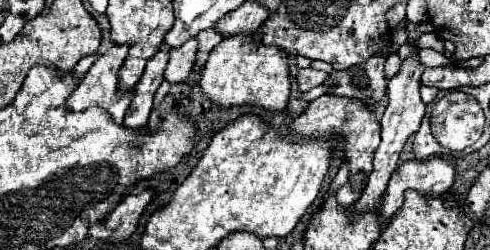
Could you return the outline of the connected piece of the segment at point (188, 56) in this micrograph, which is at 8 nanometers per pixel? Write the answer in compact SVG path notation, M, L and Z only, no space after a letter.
M196 39L186 41L178 49L170 49L170 59L168 59L168 65L166 65L166 71L164 71L164 79L168 83L182 83L182 81L188 79L192 65L194 65L196 49L198 49Z

